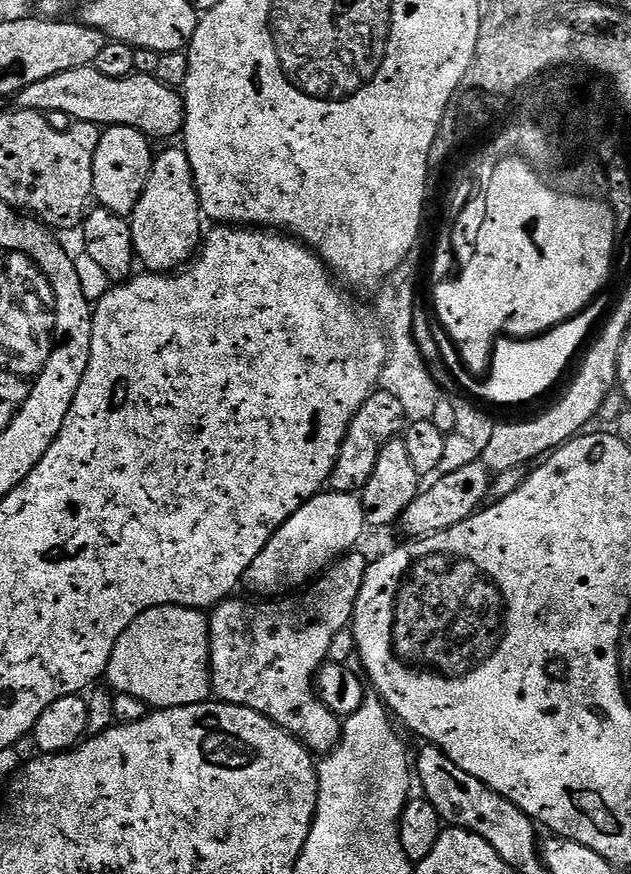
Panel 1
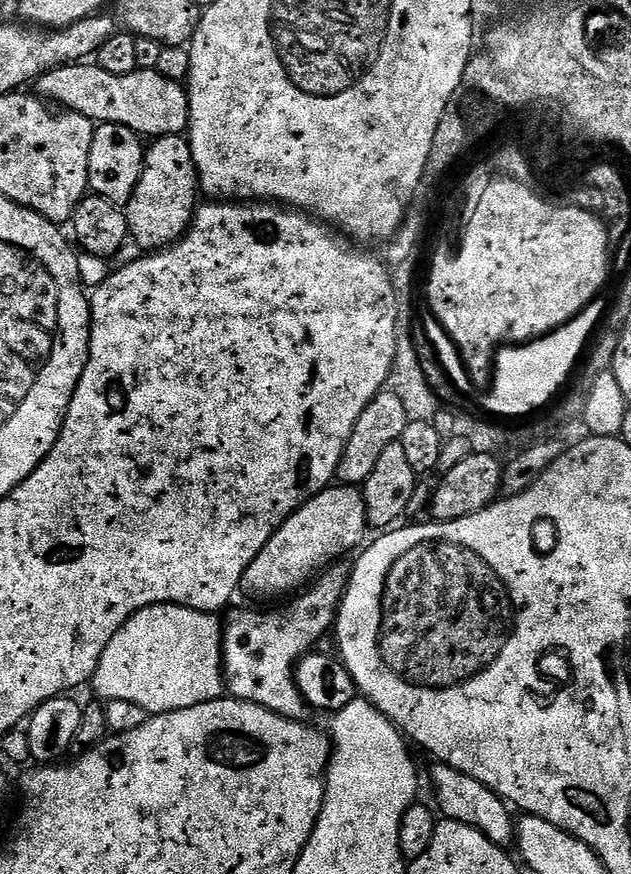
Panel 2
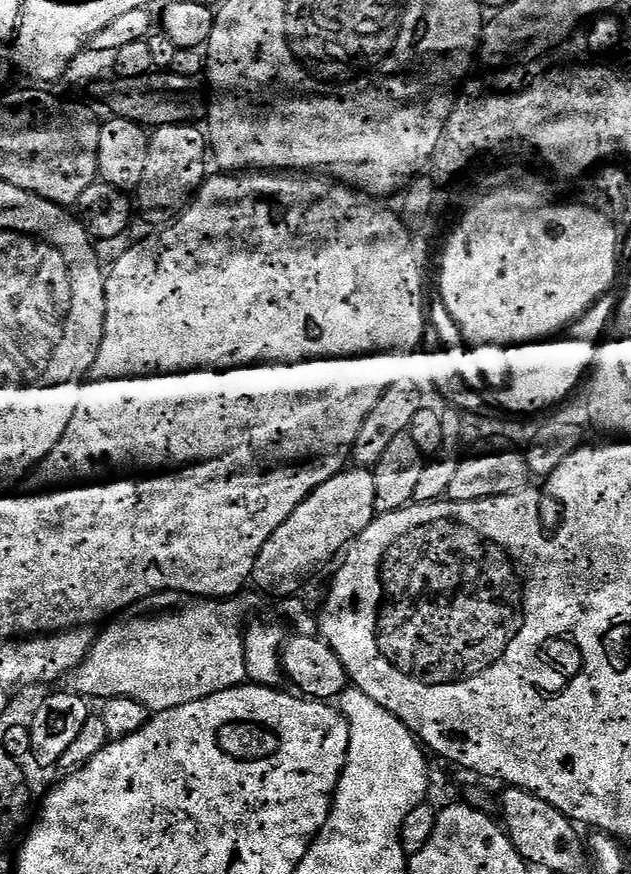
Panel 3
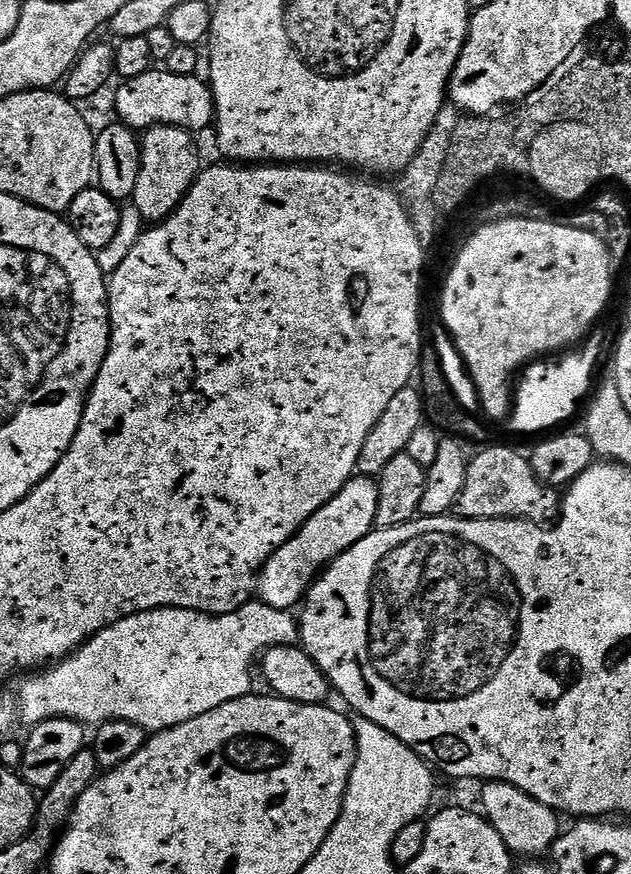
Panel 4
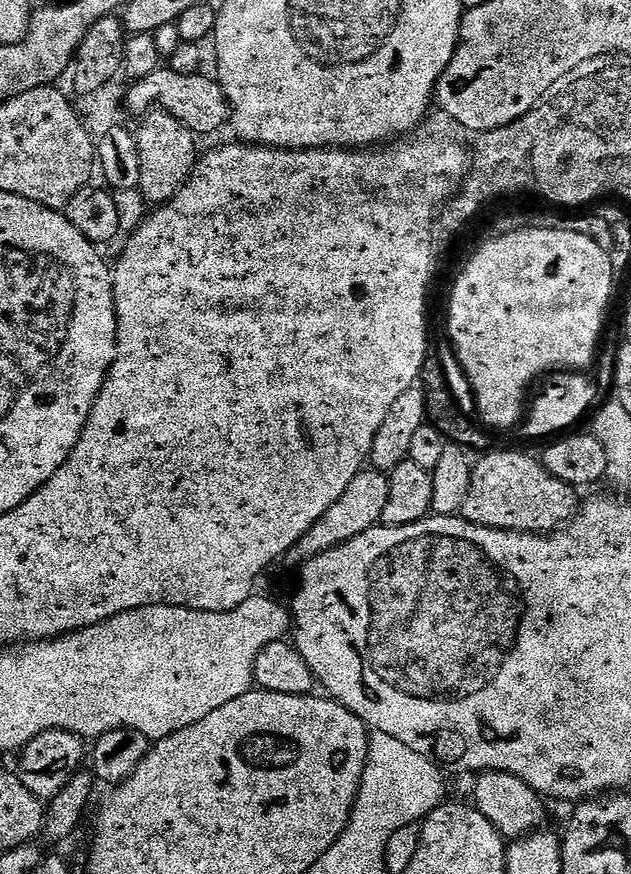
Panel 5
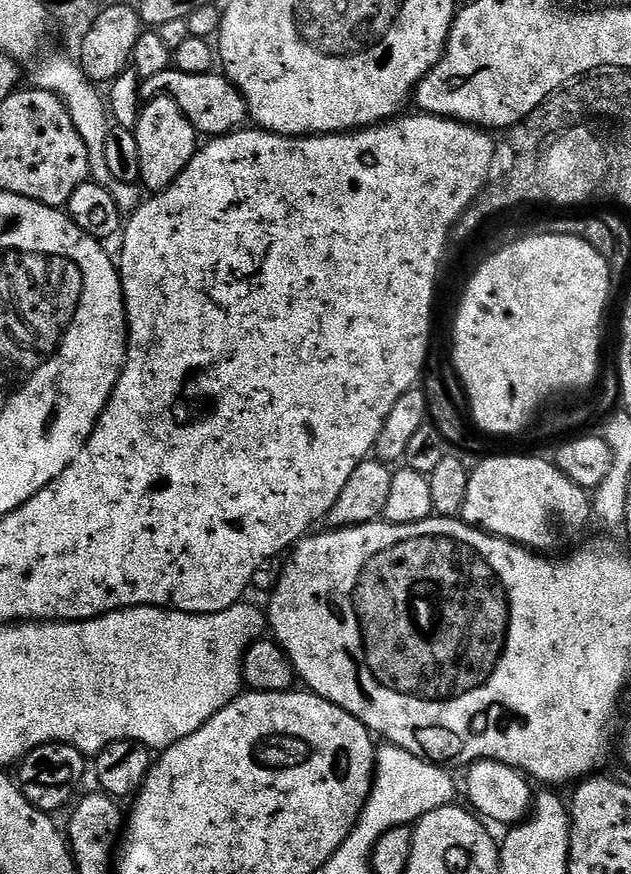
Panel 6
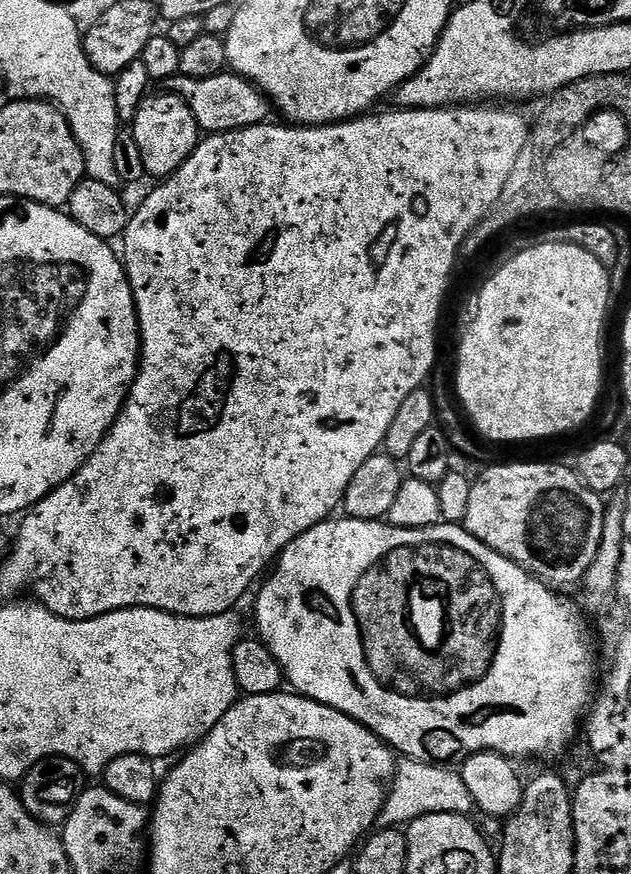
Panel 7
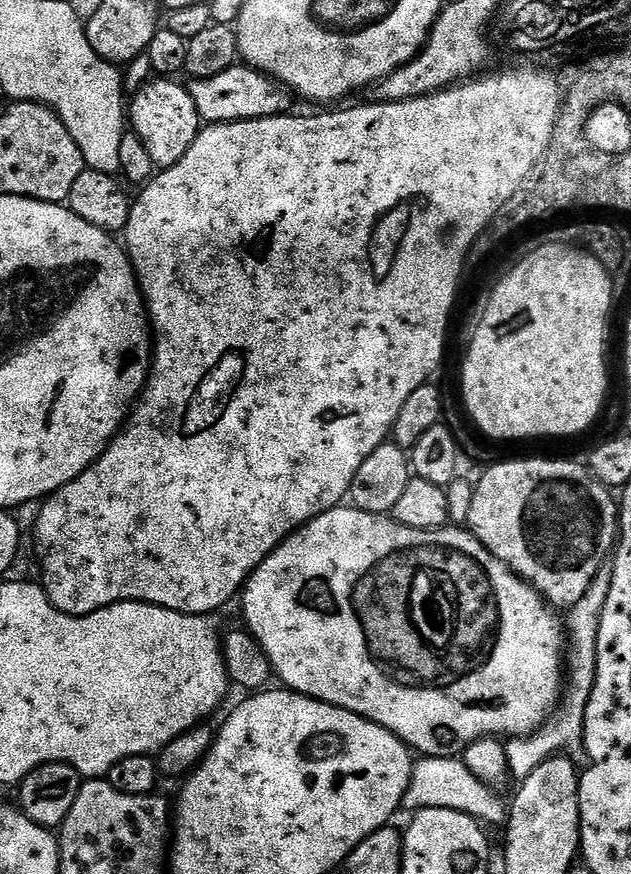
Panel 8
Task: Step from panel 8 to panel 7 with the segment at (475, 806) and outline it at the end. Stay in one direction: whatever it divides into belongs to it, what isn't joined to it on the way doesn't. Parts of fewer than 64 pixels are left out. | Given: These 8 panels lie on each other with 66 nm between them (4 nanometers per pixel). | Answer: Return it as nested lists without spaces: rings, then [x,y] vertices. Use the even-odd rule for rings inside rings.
[[[420,758],[401,759],[396,765],[396,774],[392,777],[379,819],[388,826],[404,826],[427,812],[471,813],[474,803],[468,787],[464,785],[459,771],[452,769],[451,772],[448,768],[451,767],[440,762],[425,762]]]

